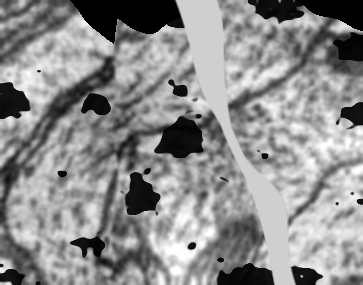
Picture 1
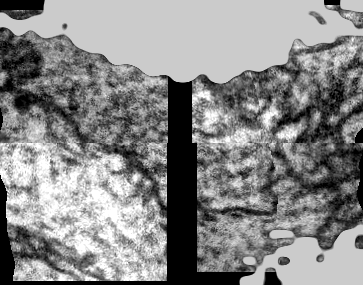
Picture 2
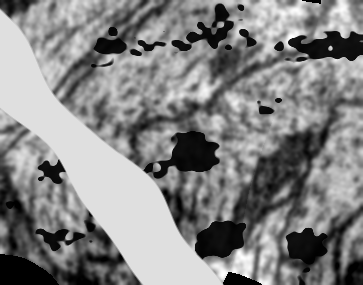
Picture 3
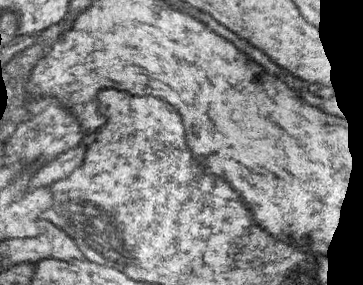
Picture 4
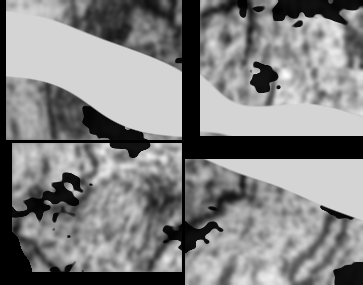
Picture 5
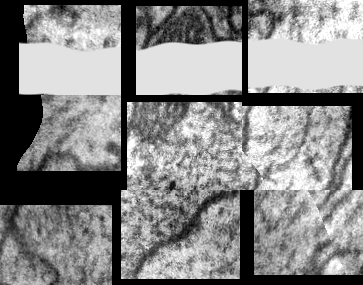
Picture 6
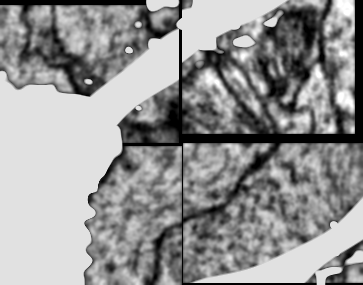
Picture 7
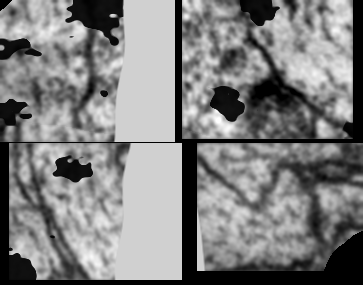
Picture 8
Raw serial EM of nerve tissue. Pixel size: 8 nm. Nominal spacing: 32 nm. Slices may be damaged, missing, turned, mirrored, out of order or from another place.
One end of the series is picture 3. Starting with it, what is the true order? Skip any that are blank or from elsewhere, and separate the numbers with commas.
3, 2, 4, 7, 1, 6, 8, 5

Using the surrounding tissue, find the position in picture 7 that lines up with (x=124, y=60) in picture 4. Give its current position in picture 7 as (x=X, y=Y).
(x=125, y=268)

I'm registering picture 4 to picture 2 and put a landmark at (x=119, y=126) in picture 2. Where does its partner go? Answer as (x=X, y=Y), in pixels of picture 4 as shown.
(x=205, y=217)

